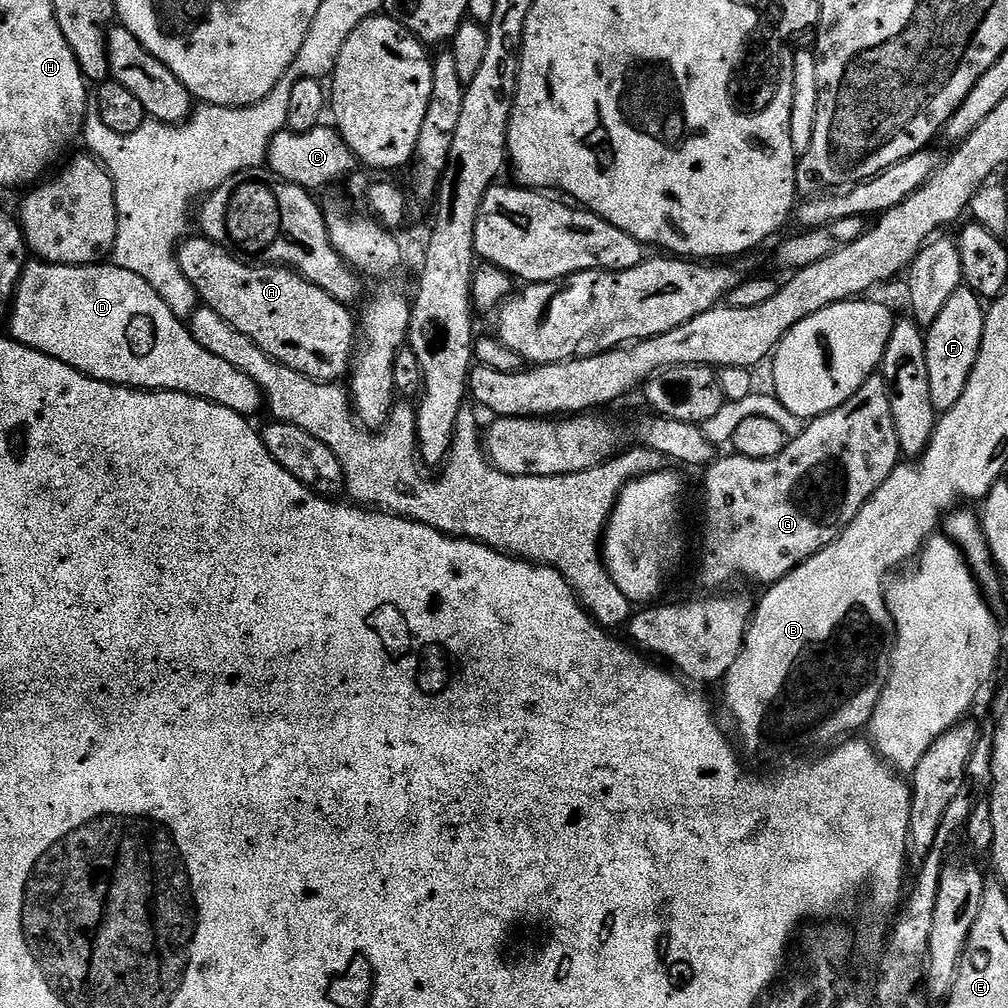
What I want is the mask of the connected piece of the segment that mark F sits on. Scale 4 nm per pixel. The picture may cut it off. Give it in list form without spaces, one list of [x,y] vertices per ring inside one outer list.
[[[962,286],[950,302],[942,306],[942,314],[938,314],[926,330],[926,374],[930,376],[930,402],[937,413],[949,412],[954,402],[962,398],[966,382],[970,382],[970,374],[974,370],[974,362],[978,362],[978,350],[982,346],[985,315],[986,308],[981,297],[971,288]]]

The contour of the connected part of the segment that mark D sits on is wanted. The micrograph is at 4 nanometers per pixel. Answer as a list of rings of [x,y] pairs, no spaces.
[[[115,262],[82,265],[29,263],[16,287],[10,309],[11,324],[11,339],[50,358],[58,358],[58,362],[66,362],[66,366],[108,384],[157,392],[181,392],[226,406],[239,416],[249,418],[255,417],[255,412],[265,403],[264,394],[254,378],[238,370],[238,366],[230,366],[226,358],[210,354],[206,346],[193,338],[185,321],[177,318],[174,310],[158,298],[146,278],[138,278],[138,274],[119,268]]]

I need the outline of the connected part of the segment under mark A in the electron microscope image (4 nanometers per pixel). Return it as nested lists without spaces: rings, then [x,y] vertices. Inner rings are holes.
[[[203,235],[185,239],[176,249],[176,261],[184,277],[194,286],[196,293],[207,307],[214,309],[234,330],[246,334],[270,359],[284,364],[298,374],[312,380],[340,382],[349,375],[358,343],[358,320],[349,305],[338,302],[305,276],[283,266],[257,266],[252,262],[236,259],[231,252],[220,248]]]

